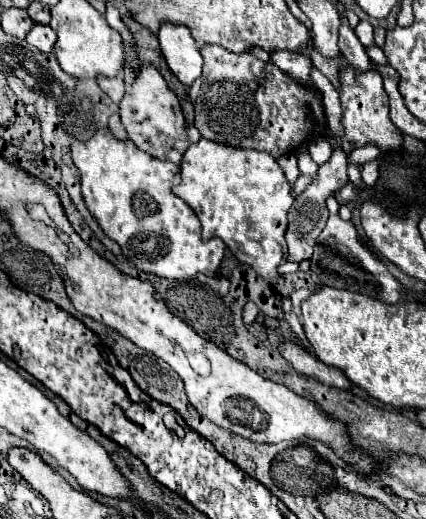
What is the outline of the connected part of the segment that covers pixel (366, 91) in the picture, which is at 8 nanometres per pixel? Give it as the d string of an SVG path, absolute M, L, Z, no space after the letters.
M351 64L339 68L339 100L343 110L343 134L339 136L339 146L345 152L345 156L369 142L377 144L381 152L403 150L403 134L397 132L395 124L391 124L387 112L387 92L383 92L383 78L379 76L379 72L375 72L373 68L371 72L355 72Z

